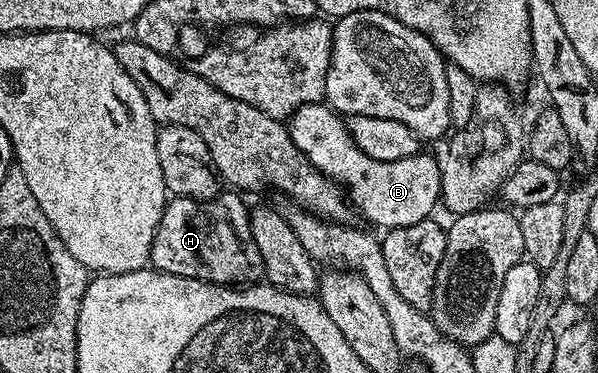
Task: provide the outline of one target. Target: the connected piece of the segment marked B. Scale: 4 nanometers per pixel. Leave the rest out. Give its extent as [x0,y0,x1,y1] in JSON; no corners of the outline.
[287,101,441,231]

